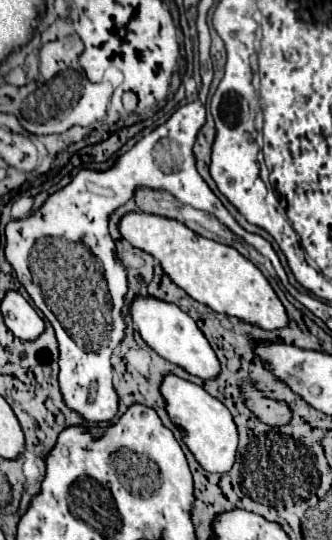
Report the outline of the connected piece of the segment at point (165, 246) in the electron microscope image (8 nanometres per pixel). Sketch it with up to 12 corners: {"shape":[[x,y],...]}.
{"shape":[[128,213],[120,233],[192,299],[276,331],[288,313],[234,247]]}

